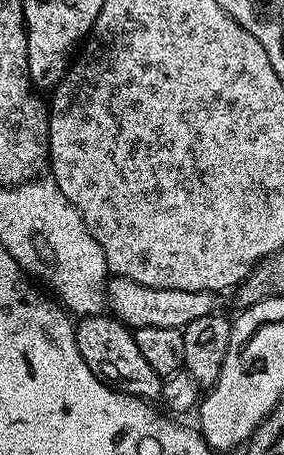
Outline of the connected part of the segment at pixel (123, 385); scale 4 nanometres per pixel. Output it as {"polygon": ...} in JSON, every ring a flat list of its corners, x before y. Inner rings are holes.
{"polygon":[[106,313,81,318,75,328,78,353,82,353,82,361,90,365,92,372,106,386,139,399,160,399,162,377,154,373,154,369,150,369,150,364,143,359,133,328]]}

